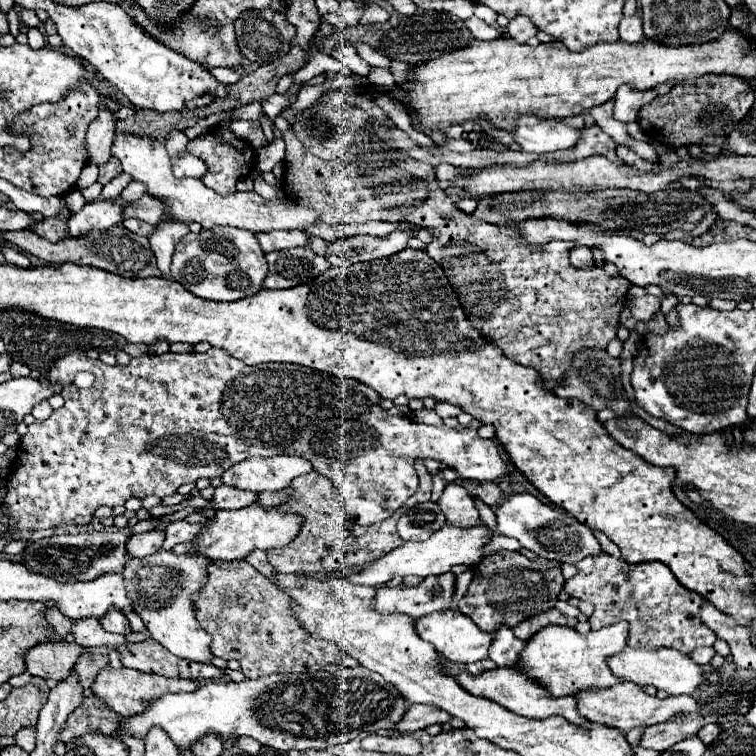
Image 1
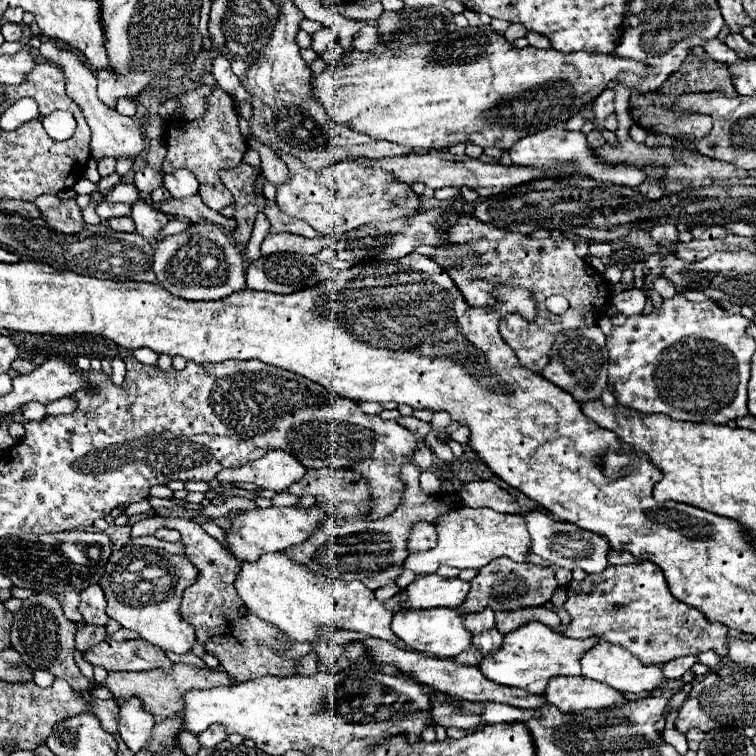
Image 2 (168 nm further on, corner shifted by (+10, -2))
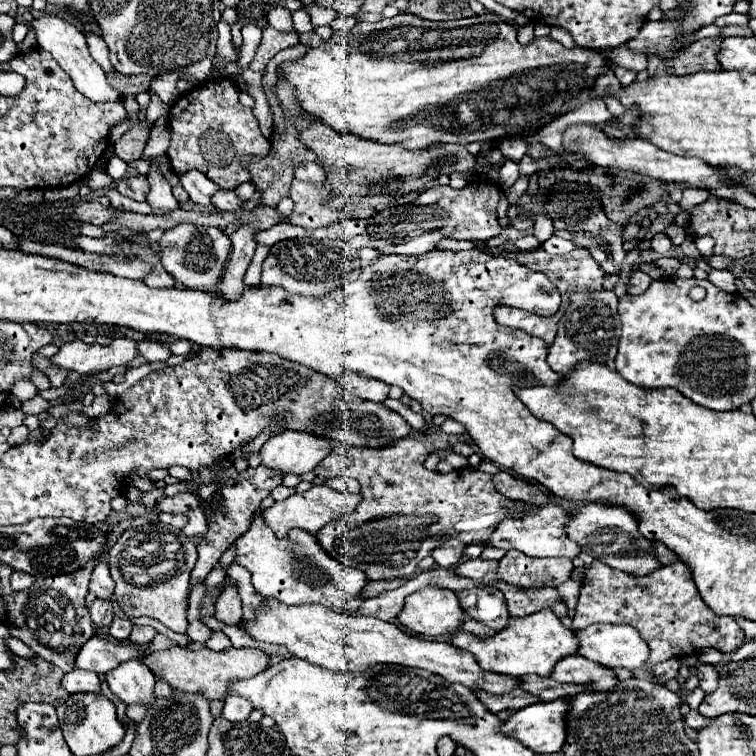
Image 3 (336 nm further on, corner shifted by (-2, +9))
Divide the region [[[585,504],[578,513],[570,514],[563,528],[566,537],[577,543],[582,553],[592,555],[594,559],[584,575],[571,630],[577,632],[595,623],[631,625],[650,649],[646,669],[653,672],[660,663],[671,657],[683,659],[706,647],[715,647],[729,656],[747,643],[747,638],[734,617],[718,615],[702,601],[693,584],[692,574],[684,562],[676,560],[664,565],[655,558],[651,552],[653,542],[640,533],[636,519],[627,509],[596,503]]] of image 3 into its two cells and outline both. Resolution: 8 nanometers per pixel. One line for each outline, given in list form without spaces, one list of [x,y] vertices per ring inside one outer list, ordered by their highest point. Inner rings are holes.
[[[596,503],[585,504],[578,513],[570,514],[563,528],[566,537],[577,543],[582,553],[592,555],[592,559],[602,561],[609,567],[635,575],[651,573],[661,567],[662,562],[651,552],[653,542],[640,533],[636,519],[627,509]]]
[[[594,559],[585,574],[571,630],[577,632],[595,623],[631,625],[650,649],[648,671],[656,671],[660,663],[671,657],[683,659],[706,647],[715,647],[729,656],[747,643],[734,617],[718,615],[702,601],[692,574],[680,560],[661,564],[651,573],[635,575]]]

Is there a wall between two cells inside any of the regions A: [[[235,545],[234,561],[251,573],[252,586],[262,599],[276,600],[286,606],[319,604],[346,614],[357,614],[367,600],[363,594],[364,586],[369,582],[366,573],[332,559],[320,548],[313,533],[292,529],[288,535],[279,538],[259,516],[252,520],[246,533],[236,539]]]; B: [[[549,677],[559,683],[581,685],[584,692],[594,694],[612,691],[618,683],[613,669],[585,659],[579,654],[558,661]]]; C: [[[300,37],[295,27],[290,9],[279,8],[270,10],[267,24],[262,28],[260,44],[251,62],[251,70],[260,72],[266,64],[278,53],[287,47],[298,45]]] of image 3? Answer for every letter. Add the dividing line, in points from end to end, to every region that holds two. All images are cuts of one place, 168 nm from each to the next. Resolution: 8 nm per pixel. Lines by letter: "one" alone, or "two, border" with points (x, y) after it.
A: one
B: one
C: two, border (267, 24), (277, 31), (294, 32)

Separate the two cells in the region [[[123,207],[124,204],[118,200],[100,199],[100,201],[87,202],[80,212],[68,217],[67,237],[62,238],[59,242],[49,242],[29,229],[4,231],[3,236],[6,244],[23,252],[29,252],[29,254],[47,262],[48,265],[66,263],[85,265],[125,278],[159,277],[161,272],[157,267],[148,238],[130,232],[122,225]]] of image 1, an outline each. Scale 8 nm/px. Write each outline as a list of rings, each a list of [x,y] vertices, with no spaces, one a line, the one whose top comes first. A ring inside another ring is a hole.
[[[115,200],[87,202],[80,212],[71,214],[67,220],[67,237],[80,238],[90,232],[106,231],[121,223],[124,204]]]
[[[122,223],[106,231],[94,230],[87,236],[80,238],[65,237],[59,242],[49,242],[34,232],[27,230],[4,231],[4,239],[9,244],[21,251],[29,252],[47,262],[48,265],[61,265],[66,263],[79,264],[106,270],[111,274],[125,278],[159,277],[160,269],[157,267],[156,258],[151,250],[148,238],[130,232]]]

